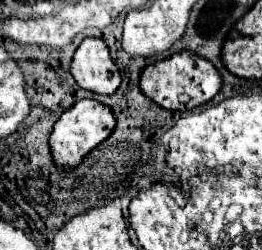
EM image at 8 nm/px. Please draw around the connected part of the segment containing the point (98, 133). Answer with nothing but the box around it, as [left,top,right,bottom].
[49,100,115,170]

